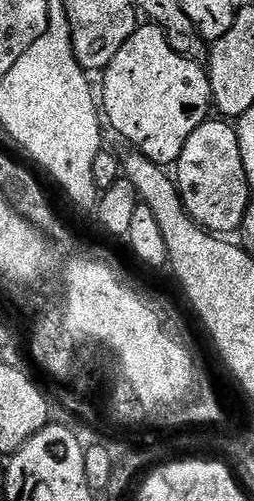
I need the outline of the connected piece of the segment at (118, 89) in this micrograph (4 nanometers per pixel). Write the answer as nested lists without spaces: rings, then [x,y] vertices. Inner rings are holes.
[[[150,23],[136,28],[125,47],[113,55],[113,63],[102,70],[101,77],[101,109],[106,124],[136,145],[142,156],[164,167],[174,166],[189,135],[208,120],[207,112],[213,109],[208,70],[200,62],[177,55],[163,32]]]

